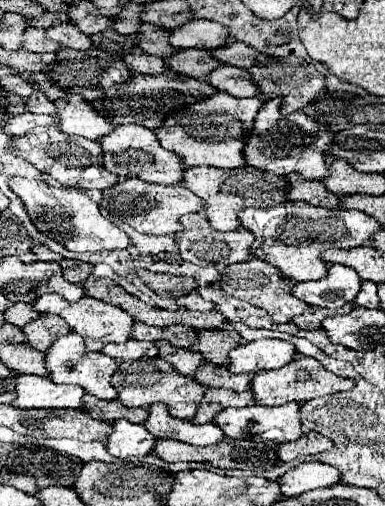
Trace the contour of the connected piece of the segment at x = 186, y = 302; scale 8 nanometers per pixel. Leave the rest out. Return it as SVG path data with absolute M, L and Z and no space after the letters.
M187 293L187 295L179 297L177 305L185 307L185 309L193 309L193 311L213 311L215 309L215 303L205 301L199 293Z

